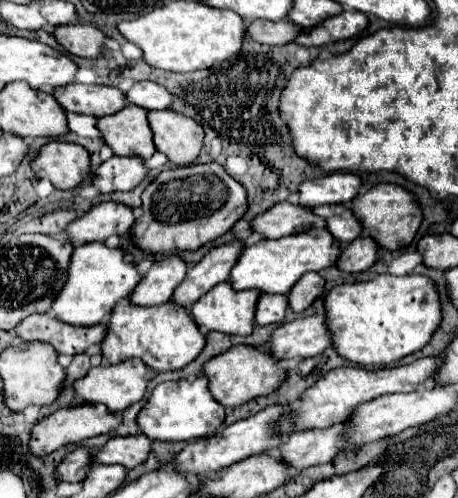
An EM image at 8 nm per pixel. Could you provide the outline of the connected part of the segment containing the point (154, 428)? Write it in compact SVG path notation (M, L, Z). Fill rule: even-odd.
M192 376L178 382L164 382L158 384L144 408L138 412L138 430L140 434L148 436L154 442L190 442L196 438L204 438L224 422L224 406L212 400L208 392L208 380L204 376Z

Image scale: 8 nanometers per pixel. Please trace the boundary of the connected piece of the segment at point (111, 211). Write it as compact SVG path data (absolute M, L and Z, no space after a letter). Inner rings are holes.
M100 202L72 220L64 234L72 246L86 242L104 242L112 234L126 234L134 224L132 208L118 202Z

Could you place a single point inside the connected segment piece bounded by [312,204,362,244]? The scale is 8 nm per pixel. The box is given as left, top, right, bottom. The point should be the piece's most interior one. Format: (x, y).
(340, 223)

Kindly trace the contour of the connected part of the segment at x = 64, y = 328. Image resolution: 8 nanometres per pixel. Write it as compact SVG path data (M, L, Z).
M32 314L14 328L14 334L24 342L48 342L58 354L82 354L88 346L100 344L104 338L104 324L96 328L72 328L70 324L60 324L54 316Z

